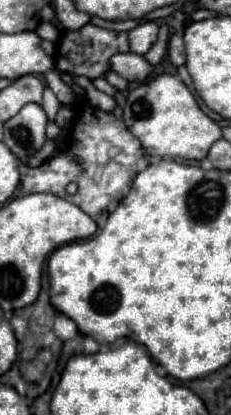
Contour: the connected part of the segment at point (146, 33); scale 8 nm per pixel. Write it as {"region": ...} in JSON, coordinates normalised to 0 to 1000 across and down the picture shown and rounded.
{"region":[[[619,53],[619,58],[584,63],[576,72],[558,72],[558,120],[576,130],[619,135],[671,106],[680,77],[688,77],[688,63],[671,53]]]}

